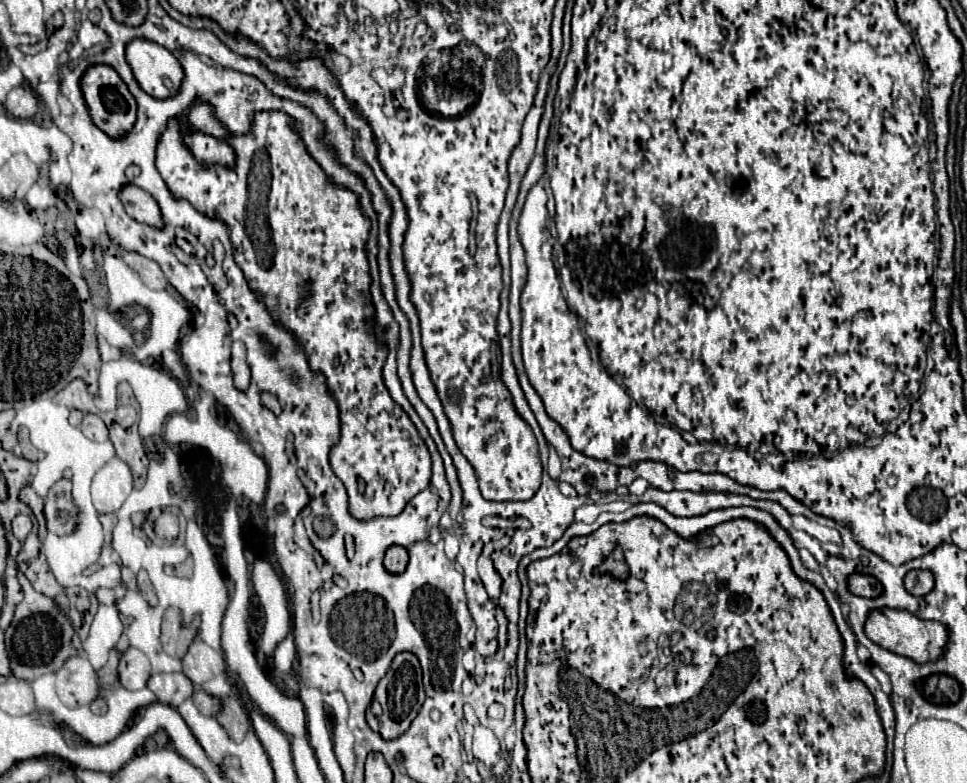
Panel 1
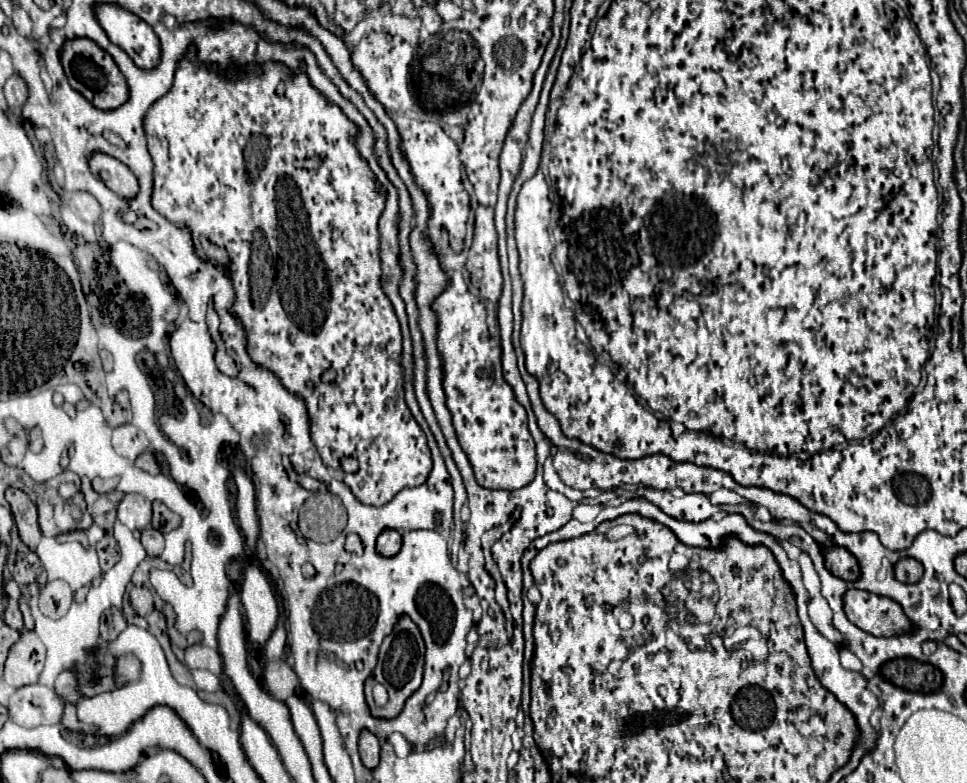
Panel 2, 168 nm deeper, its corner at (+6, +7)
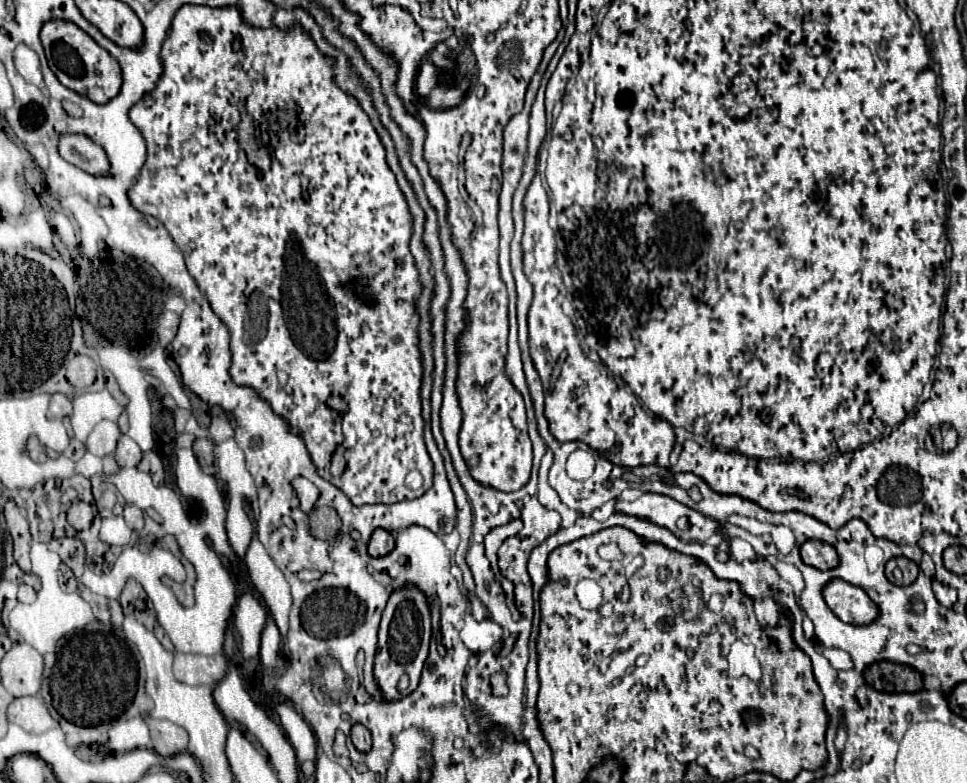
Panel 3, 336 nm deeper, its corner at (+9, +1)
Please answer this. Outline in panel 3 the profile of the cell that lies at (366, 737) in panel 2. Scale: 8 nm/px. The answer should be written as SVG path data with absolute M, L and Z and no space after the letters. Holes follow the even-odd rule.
M355 724L351 728L351 740L353 740L357 750L369 752L369 748L371 748L371 732L363 724Z

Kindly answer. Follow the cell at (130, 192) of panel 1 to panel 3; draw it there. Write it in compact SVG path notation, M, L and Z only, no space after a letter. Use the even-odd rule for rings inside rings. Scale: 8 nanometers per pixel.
M63 134L59 138L59 154L89 174L105 174L109 170L105 150L85 134Z

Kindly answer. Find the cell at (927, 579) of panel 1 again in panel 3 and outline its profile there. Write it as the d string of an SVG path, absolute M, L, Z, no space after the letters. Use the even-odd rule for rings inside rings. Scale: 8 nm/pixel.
M905 556L891 558L885 566L887 580L897 584L897 586L909 586L917 578L917 574L919 574L919 566Z

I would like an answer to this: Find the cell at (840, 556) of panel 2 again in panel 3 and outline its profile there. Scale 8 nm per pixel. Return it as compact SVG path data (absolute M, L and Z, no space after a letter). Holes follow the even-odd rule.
M807 540L805 544L799 546L801 550L801 558L805 564L819 568L819 570L831 570L839 564L837 552L833 550L833 546L825 544L825 542L817 542L817 540Z

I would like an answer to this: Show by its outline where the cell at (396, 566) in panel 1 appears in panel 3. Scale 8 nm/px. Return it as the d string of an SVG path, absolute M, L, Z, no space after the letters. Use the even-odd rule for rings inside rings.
M377 528L373 534L371 534L371 540L369 540L369 556L373 558L379 558L379 556L385 556L389 554L391 550L395 548L395 538L391 532L383 530L383 528Z

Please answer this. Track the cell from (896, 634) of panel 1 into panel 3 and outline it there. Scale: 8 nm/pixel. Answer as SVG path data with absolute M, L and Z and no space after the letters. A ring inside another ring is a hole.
M833 578L823 586L823 600L839 620L849 624L871 624L879 614L865 590L841 578Z

